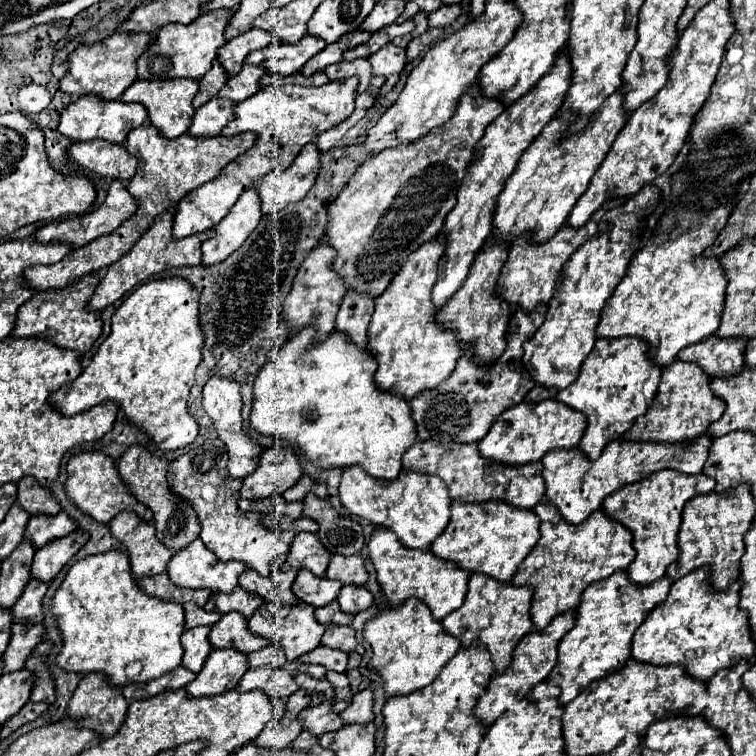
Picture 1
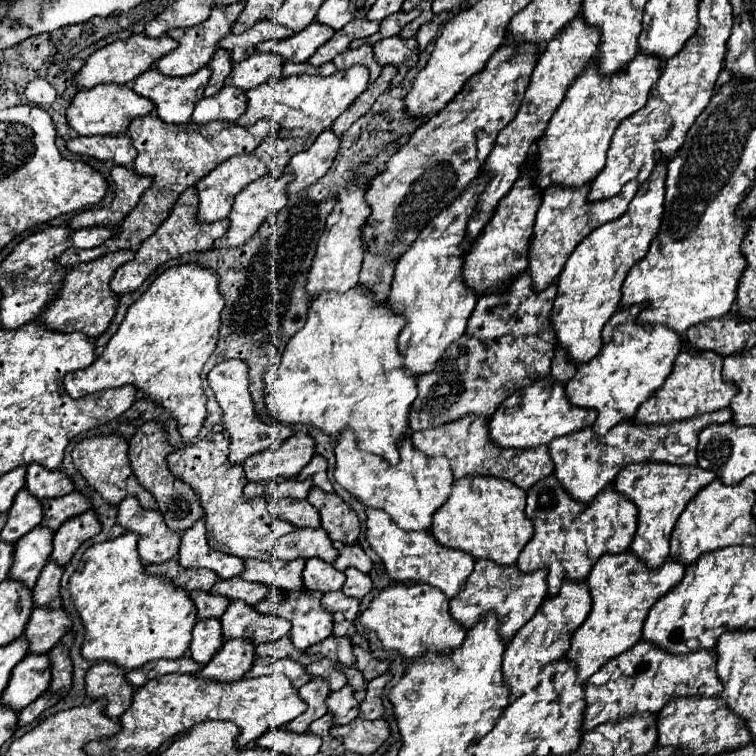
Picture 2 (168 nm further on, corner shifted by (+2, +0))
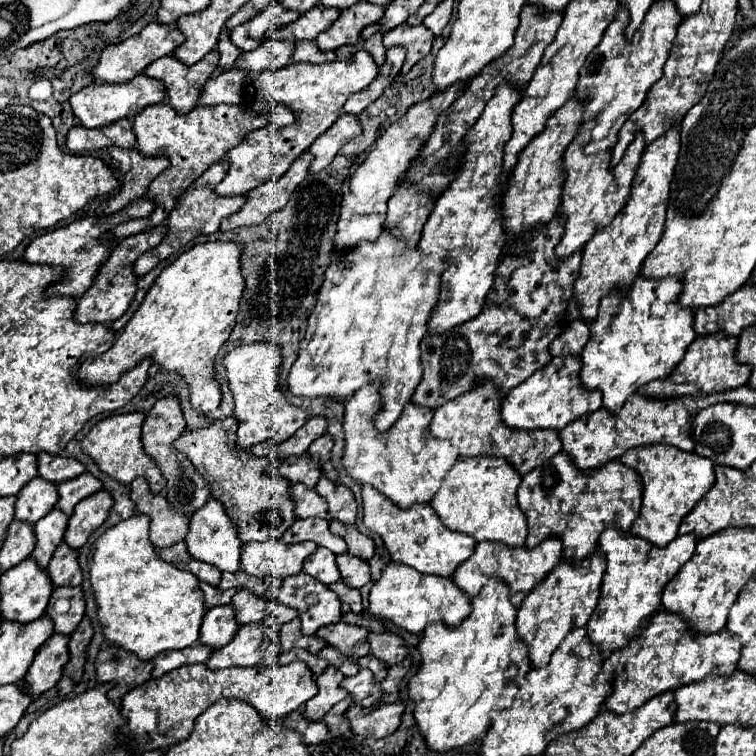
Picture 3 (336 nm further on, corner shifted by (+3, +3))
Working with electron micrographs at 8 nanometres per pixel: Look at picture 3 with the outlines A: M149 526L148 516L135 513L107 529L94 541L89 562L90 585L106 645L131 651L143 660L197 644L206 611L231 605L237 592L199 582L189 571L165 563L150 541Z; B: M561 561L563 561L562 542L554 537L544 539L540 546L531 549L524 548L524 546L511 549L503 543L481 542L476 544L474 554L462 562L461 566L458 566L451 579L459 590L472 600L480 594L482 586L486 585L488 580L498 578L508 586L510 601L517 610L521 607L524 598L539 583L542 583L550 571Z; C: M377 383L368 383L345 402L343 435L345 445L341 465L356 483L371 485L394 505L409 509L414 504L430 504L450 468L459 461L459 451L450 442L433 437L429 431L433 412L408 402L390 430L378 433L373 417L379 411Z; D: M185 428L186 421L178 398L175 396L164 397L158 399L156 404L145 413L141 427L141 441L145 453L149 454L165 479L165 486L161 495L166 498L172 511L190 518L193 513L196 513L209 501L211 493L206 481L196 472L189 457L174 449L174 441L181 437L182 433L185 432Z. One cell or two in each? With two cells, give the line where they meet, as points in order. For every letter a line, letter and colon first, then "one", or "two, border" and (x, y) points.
A: two, border (199, 582), (198, 586), (203, 595), (203, 606), (207, 609)
B: one
C: one
D: one

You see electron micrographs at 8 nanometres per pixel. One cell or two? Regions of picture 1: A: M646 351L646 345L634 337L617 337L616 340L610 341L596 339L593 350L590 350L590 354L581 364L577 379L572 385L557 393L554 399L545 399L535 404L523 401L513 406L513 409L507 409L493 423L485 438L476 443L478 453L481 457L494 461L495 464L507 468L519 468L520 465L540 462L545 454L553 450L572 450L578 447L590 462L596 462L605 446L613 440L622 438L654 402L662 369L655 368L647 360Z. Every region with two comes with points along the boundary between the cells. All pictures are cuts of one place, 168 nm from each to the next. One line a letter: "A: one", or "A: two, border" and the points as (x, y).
A: two, border (553, 399), (557, 399), (584, 415), (585, 428), (578, 446)

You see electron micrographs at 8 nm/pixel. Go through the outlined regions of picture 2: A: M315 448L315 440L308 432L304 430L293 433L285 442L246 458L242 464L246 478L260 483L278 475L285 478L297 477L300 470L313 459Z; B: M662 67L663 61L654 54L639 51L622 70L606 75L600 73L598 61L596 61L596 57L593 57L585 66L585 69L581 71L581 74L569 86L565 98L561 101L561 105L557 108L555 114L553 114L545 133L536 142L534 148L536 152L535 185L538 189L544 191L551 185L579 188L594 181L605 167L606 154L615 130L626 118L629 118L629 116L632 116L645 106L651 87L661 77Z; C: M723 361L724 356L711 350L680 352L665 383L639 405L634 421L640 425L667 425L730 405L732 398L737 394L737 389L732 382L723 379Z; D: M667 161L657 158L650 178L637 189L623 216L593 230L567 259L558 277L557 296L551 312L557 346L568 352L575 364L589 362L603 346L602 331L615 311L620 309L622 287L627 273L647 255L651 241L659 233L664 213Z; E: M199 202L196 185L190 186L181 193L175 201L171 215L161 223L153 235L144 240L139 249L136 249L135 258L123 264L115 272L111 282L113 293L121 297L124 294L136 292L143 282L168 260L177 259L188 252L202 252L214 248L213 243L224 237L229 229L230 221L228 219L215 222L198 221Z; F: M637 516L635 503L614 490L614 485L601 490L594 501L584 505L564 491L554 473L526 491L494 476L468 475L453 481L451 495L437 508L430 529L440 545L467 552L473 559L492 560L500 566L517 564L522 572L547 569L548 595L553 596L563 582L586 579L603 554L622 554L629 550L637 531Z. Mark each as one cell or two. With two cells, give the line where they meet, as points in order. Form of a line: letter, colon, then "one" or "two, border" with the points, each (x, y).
A: one
B: one
C: one
D: one
E: one
F: two, border (526, 491), (524, 515), (530, 521), (533, 533), (520, 550), (516, 563)

